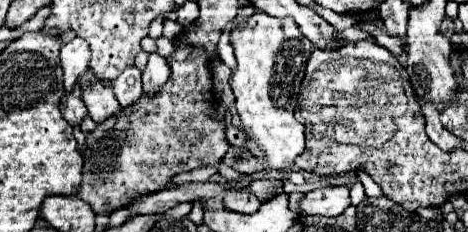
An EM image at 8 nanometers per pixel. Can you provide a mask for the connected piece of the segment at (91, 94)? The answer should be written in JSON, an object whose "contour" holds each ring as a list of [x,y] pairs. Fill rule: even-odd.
{"contour":[[[86,74],[80,76],[80,82],[82,82],[82,100],[94,122],[102,122],[102,118],[108,118],[110,114],[116,114],[120,110],[120,104],[110,84],[102,84],[100,80],[96,84],[90,84]]]}

